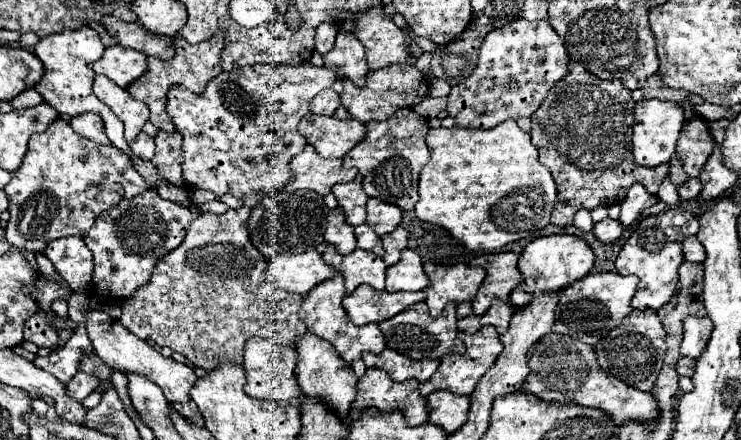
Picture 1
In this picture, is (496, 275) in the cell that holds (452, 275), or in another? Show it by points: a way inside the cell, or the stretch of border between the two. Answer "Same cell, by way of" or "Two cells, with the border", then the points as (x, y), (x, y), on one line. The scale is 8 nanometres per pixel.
Two cells, with the border (470, 265), (472, 267), (484, 268), (486, 272), (485, 279), (471, 303)

